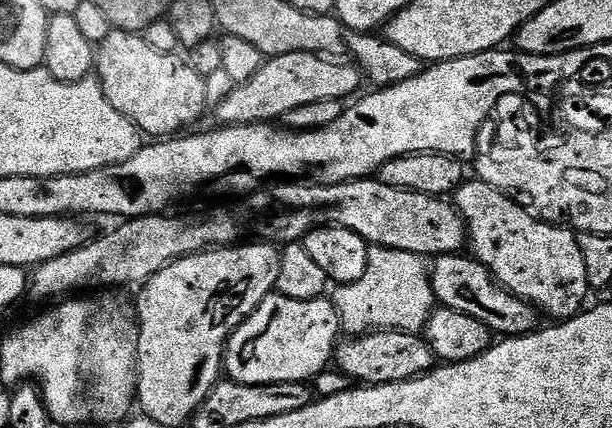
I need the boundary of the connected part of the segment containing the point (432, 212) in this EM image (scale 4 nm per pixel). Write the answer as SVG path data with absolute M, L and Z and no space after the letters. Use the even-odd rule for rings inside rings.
M365 178L363 180L347 180L341 184L318 184L315 182L276 182L271 186L261 187L259 190L253 191L251 194L245 195L241 204L224 204L221 208L212 208L209 212L192 212L189 216L168 216L172 214L153 214L151 216L133 216L125 219L117 228L112 228L109 232L104 232L100 237L89 239L88 243L83 244L78 250L70 250L70 254L62 254L58 258L54 258L45 264L37 264L31 269L30 279L27 285L26 296L29 300L39 306L47 305L49 302L55 301L57 298L63 297L65 294L76 294L79 288L108 288L104 290L116 290L112 288L124 288L127 284L136 284L142 286L154 274L158 274L160 268L164 268L168 264L172 264L175 260L180 260L183 256L193 256L196 252L207 252L209 248L227 248L229 244L238 244L247 241L249 238L256 237L264 242L271 242L277 246L286 244L294 244L303 241L304 235L315 228L345 228L346 230L354 230L354 234L358 234L370 246L377 248L389 248L390 250L406 250L410 254L418 254L425 258L435 258L438 256L451 256L460 254L465 251L468 244L468 229L464 227L464 220L460 217L455 205L447 199L439 196L427 196L426 194L418 194L410 190L398 190L394 186L386 186L378 178Z

